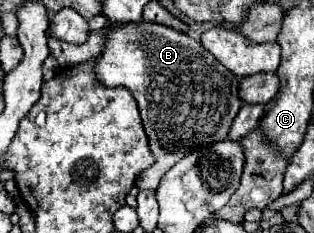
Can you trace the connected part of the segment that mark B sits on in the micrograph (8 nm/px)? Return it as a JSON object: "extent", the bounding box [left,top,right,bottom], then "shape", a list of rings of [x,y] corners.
{"extent":[95,22,241,190],"shape":[[[129,22],[107,38],[95,72],[105,86],[125,86],[139,104],[155,162],[139,174],[139,190],[153,190],[161,176],[189,152],[227,140],[227,130],[241,108],[239,78],[211,56],[201,42],[167,26]]]}

